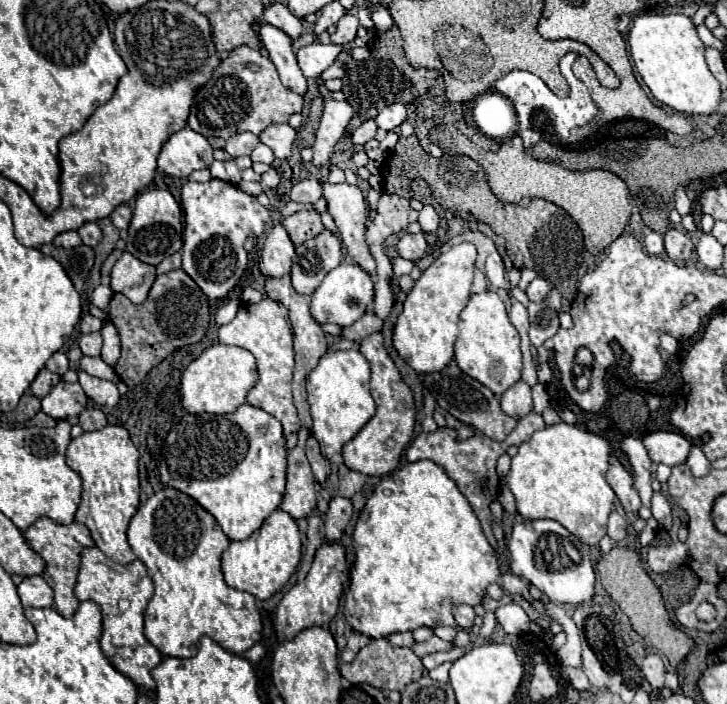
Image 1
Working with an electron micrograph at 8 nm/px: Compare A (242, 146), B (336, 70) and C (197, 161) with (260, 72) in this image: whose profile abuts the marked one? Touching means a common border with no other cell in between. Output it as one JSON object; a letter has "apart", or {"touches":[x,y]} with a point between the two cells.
{"A":{"touches":[243,131]},"B":"apart","C":{"touches":[196,131]}}

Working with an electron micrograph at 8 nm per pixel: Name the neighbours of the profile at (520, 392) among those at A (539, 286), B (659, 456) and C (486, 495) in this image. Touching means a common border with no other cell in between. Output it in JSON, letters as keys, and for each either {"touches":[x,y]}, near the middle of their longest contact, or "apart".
{"A":"apart","B":"apart","C":{"touches":[524,415]}}

